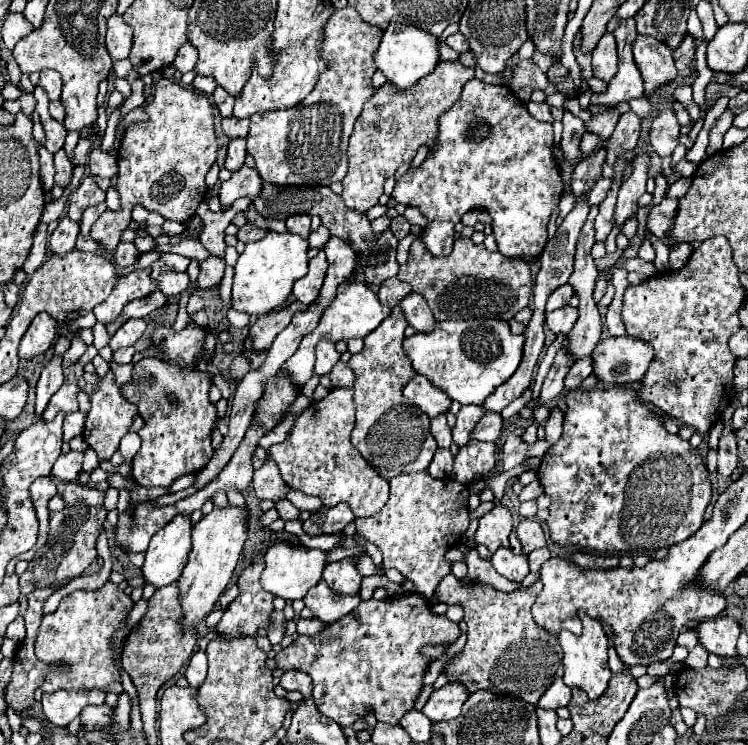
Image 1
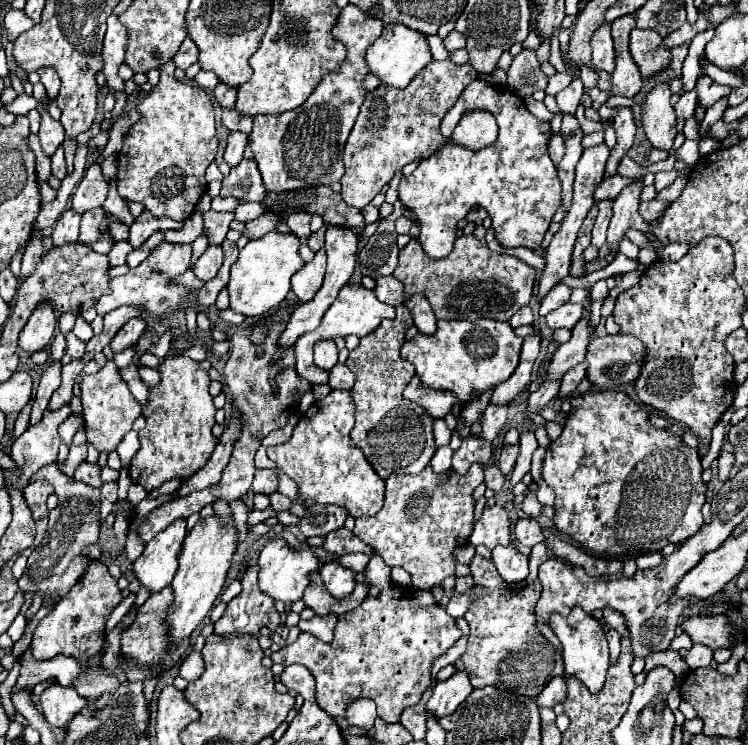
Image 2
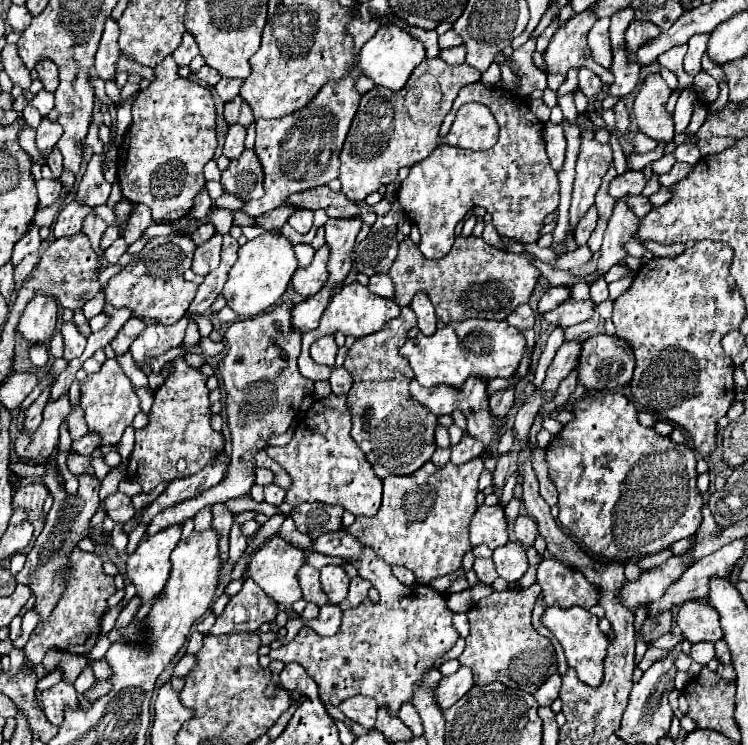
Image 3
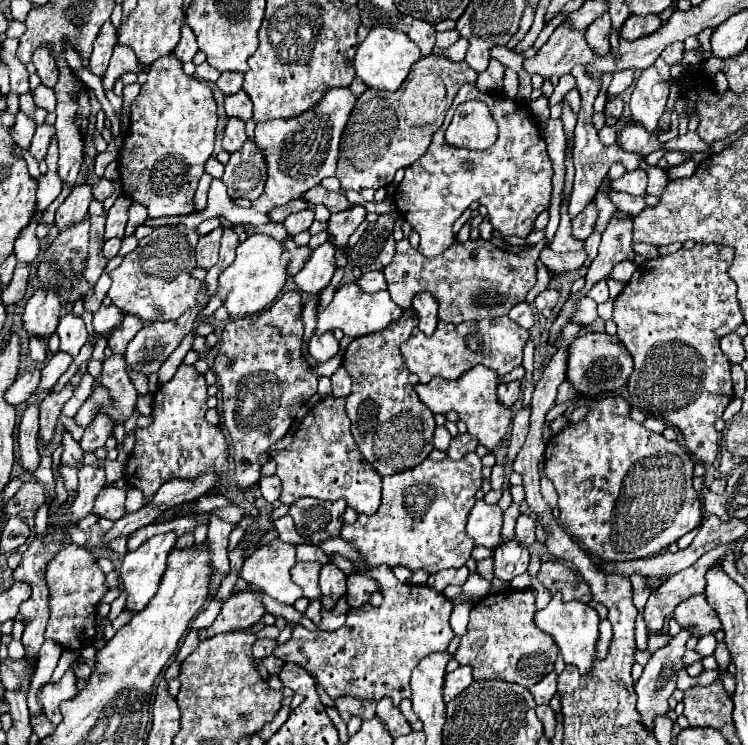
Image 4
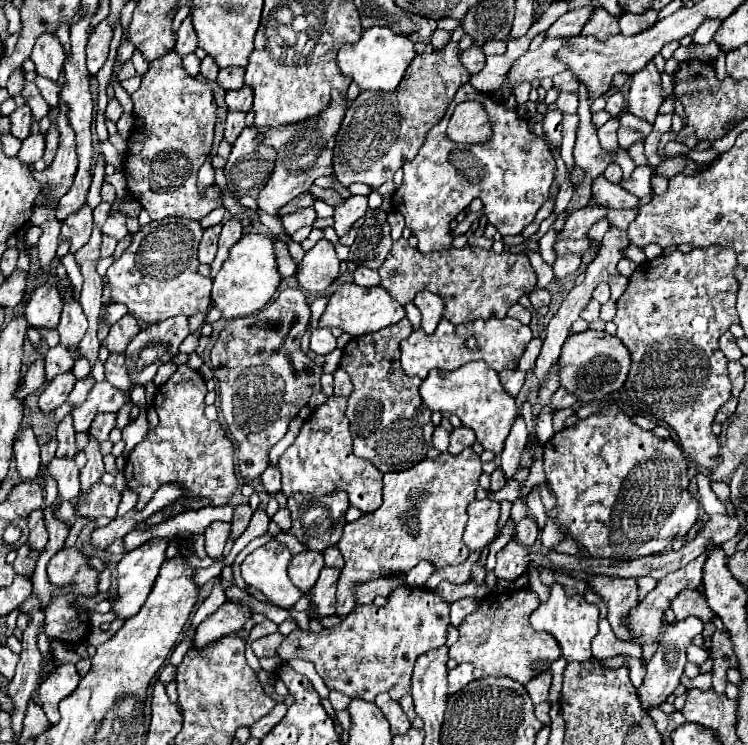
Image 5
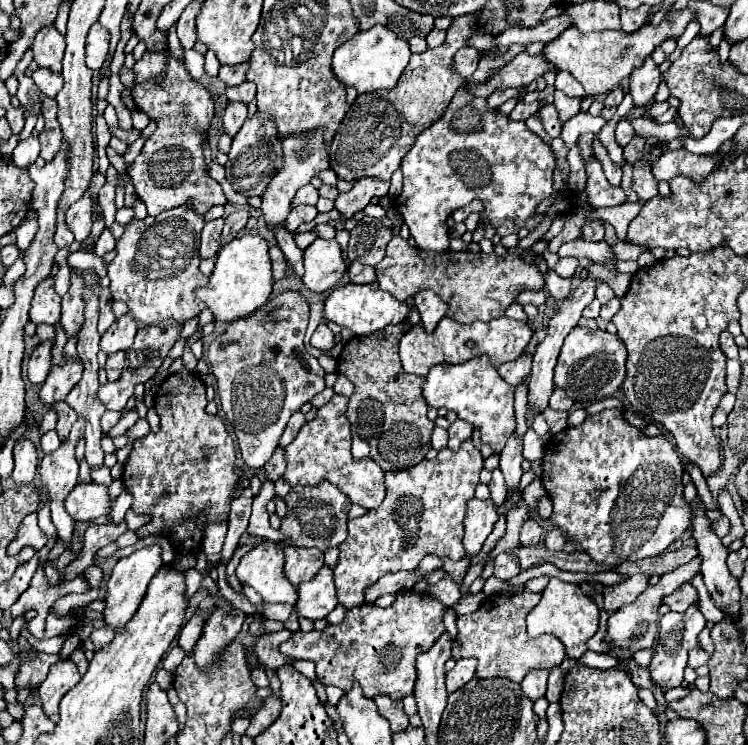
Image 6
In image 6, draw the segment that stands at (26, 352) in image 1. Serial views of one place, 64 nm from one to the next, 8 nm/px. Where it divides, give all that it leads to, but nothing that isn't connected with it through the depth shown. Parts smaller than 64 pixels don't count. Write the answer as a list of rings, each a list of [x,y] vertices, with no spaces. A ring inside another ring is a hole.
[[[48,276],[44,278],[32,298],[32,308],[30,308],[30,320],[34,324],[56,324],[60,320],[60,296],[54,292],[54,278]]]

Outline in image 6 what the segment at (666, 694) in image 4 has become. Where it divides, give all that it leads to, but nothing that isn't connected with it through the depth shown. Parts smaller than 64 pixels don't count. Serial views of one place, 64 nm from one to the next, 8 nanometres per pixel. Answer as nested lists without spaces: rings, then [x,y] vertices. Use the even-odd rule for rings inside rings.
[[[694,602],[684,614],[680,612],[666,612],[660,618],[660,630],[658,630],[658,640],[654,644],[654,656],[650,662],[650,676],[654,684],[658,684],[662,690],[680,686],[684,680],[684,668],[688,664],[688,652],[694,648],[702,648],[698,642],[698,634],[706,626],[706,618],[700,614],[700,602]]]

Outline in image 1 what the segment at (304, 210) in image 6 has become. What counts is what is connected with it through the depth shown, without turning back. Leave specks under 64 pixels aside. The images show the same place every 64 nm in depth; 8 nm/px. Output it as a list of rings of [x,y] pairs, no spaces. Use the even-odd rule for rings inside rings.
[[[296,214],[286,220],[286,228],[292,234],[298,234],[302,238],[308,238],[310,234],[310,216],[308,214]]]

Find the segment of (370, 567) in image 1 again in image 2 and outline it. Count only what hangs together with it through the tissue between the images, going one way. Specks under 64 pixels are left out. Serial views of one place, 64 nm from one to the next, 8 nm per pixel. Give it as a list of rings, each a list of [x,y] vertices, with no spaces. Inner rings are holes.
[[[346,554],[346,556],[336,558],[336,562],[340,562],[342,566],[348,566],[354,572],[364,572],[366,562],[368,562],[368,556],[366,554]]]

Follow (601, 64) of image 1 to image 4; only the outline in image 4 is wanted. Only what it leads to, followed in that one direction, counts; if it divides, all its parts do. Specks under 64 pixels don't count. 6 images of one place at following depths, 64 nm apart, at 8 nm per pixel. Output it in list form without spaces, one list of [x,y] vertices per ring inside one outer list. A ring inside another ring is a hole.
[[[606,12],[586,28],[586,42],[590,44],[590,48],[596,48],[600,54],[604,54],[610,48],[610,34],[612,34],[612,22]]]

